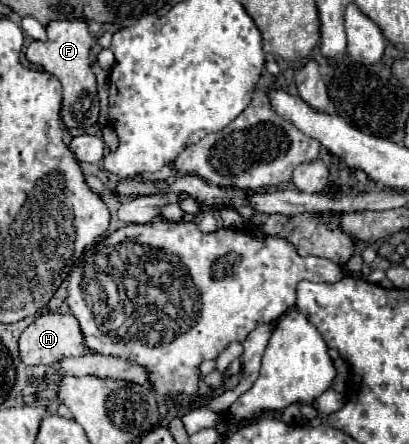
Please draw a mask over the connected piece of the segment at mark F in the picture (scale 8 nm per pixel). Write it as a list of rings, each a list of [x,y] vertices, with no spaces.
[[[56,20],[46,26],[48,40],[32,42],[26,50],[26,58],[34,68],[42,68],[56,76],[62,84],[62,124],[66,128],[90,128],[98,122],[98,96],[96,78],[90,68],[90,48],[94,38],[88,34],[84,20]]]

